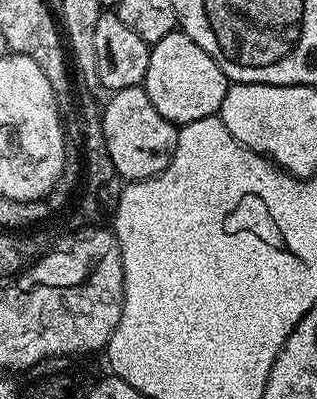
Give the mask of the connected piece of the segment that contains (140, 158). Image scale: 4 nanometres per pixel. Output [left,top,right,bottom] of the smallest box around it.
[100,86,177,181]

